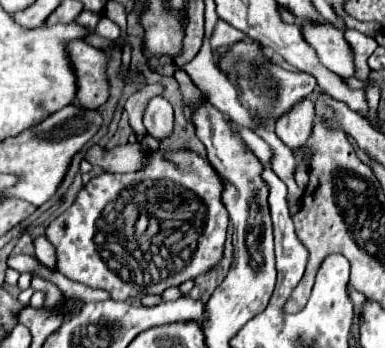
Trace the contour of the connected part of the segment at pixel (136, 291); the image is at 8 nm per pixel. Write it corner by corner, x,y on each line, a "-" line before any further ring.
180,151
180,155
186,155
184,163
174,161
170,157
164,157
162,153
154,153
150,165
144,171
122,173
122,175
102,173
102,175
94,177
86,187
82,187
82,191
78,193
72,207
68,211
64,211
58,219
54,219
46,229
46,237
56,247
56,253
58,253
58,271
64,277
68,277
72,281
78,281
82,285
88,285
88,287
94,287
94,289
106,289
112,295
112,299
116,299
116,301
136,301
136,299
140,299
142,295
148,295
148,293
160,295
164,289
178,287
180,283
184,283
188,279
194,279
196,275
202,275
208,269
212,269
222,259
226,227
230,223
228,211
222,205
222,181
220,181
220,175
216,175
214,167
206,159
198,157
196,153
188,153
188,151

